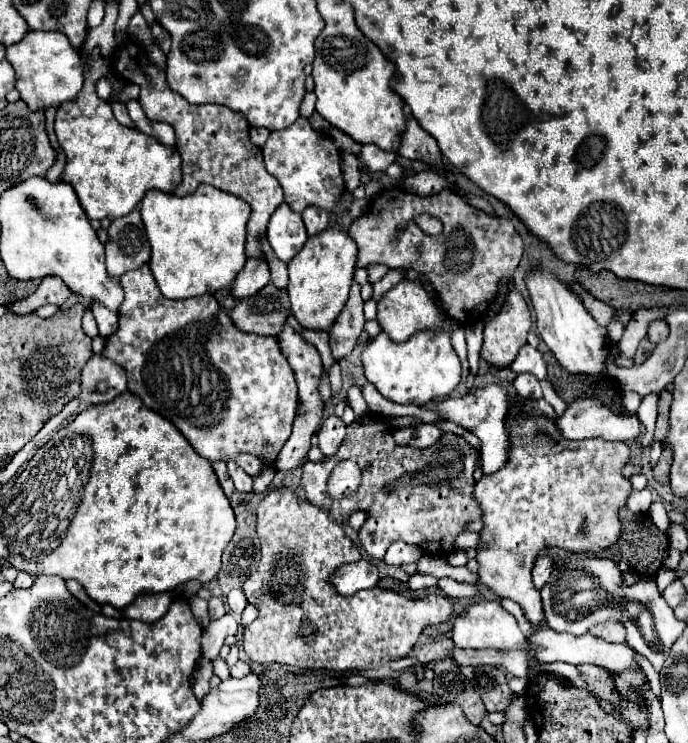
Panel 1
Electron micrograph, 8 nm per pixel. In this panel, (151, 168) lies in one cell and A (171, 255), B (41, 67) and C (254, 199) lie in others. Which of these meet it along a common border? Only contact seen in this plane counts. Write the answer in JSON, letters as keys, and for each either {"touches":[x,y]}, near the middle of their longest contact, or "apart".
{"A":{"touches":[151,189]},"B":{"touches":[82,84]},"C":{"touches":[181,167]}}

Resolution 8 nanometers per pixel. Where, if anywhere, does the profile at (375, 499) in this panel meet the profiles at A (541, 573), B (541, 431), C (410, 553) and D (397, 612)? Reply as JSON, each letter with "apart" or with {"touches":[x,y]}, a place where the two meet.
{"A":"apart","B":{"touches":[475,501]},"C":{"touches":[406,543]},"D":{"touches":[323,509]}}

